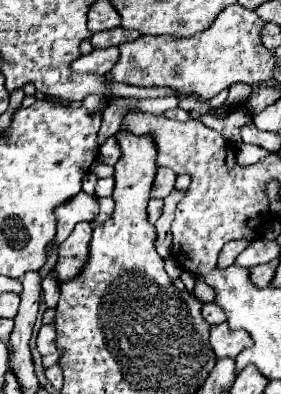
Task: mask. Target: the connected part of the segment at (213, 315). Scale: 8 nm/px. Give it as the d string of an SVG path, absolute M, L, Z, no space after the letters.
M204 304L202 316L204 316L204 320L206 320L208 324L220 324L220 322L226 320L224 310L222 310L218 304Z

